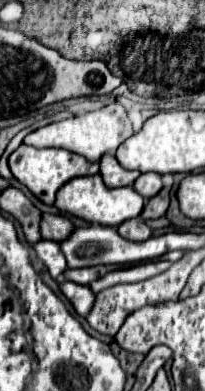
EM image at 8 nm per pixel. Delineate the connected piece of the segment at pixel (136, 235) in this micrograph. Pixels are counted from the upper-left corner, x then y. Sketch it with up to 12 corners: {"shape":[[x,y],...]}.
{"shape":[[143,218],[119,226],[123,238],[141,242],[153,234]]}

